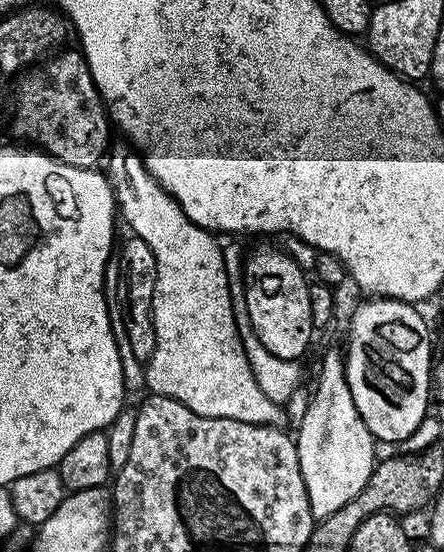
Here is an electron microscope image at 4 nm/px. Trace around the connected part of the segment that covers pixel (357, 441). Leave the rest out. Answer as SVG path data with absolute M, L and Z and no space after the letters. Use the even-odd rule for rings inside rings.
M340 350L329 351L322 357L317 388L312 388L307 411L295 429L299 469L307 485L311 513L314 520L320 521L335 513L335 509L343 509L367 485L367 477L371 477L375 466L375 440L363 417L359 417L359 409L355 409L355 397L347 394L345 361Z

